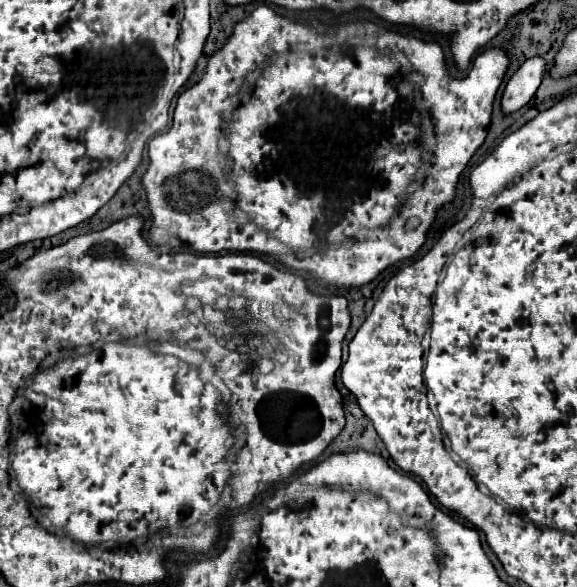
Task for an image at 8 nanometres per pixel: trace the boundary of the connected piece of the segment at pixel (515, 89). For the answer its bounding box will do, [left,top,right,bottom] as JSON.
[502,57,546,113]

